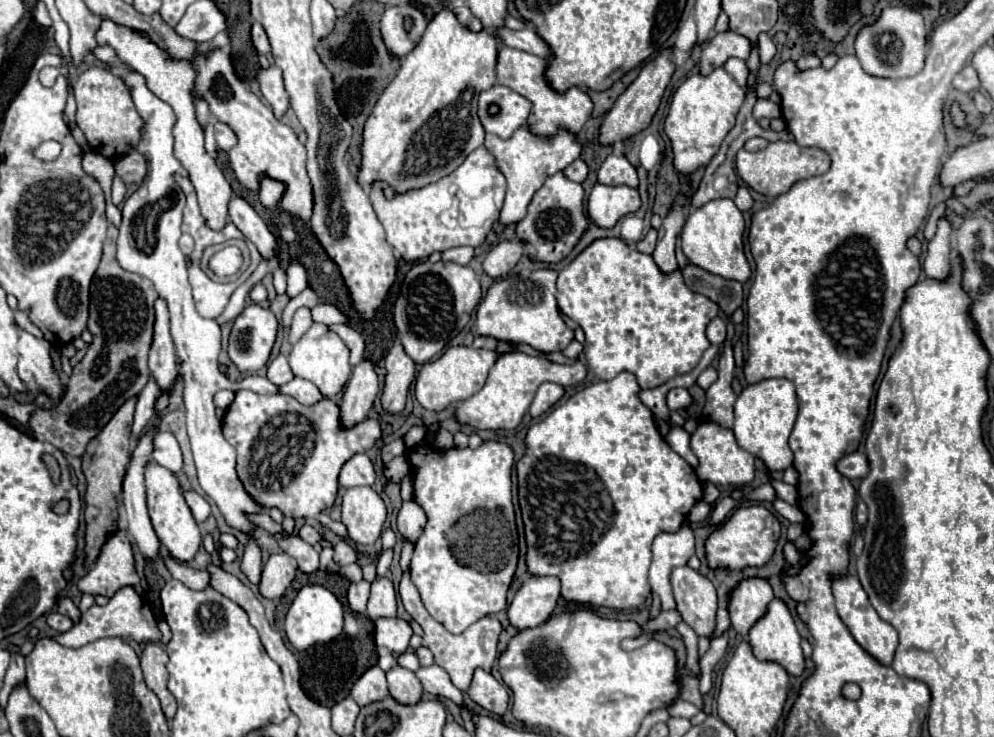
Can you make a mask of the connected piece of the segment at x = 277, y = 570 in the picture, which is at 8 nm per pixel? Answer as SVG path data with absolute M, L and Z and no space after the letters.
M285 552L281 554L273 554L261 574L261 582L259 582L259 590L265 598L271 600L279 600L283 596L283 592L287 590L287 586L293 582L297 572L297 560Z

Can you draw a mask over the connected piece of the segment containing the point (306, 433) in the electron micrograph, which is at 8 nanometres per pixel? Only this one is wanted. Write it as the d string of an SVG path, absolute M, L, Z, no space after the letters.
M239 390L235 392L235 400L223 418L223 436L237 450L239 480L261 506L277 506L285 516L291 518L317 518L335 502L341 466L353 454L365 452L373 448L377 440L381 440L381 424L377 418L365 418L351 428L343 428L339 422L339 406L329 398L323 398L313 406L303 406L285 394L261 396L251 390Z

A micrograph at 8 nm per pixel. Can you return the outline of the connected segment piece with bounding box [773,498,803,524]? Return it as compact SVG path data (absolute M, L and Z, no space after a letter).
M775 498L775 500L773 500L773 508L775 508L785 520L789 520L789 522L799 522L799 524L803 522L803 512L801 512L799 508L787 504L787 502L781 500L781 498Z

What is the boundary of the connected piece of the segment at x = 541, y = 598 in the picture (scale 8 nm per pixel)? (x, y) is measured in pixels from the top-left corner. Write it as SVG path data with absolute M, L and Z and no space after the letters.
M531 576L515 594L507 614L517 630L543 624L561 596L561 582L555 576Z

